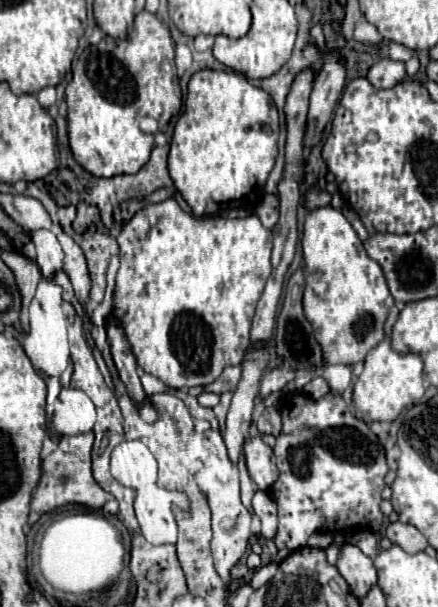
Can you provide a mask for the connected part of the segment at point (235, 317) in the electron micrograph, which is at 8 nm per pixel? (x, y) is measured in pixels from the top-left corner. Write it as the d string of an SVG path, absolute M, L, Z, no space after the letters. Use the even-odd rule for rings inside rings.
M174 198L147 204L137 213L123 226L125 228L117 239L121 264L114 290L114 316L124 326L132 352L144 372L156 376L168 388L206 386L214 382L226 366L240 364L246 348L250 346L256 304L272 274L272 230L262 226L256 214L228 220L196 220ZM140 220L148 222L148 238L144 234L144 242L140 242L140 246L128 246L132 232L142 228Z

